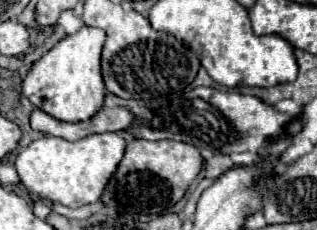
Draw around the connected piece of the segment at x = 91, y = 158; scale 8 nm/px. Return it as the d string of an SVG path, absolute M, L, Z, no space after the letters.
M116 132L106 134L90 134L82 140L68 142L56 136L44 136L28 144L16 156L16 170L22 184L52 202L60 202L68 208L80 208L90 202L98 202L112 174L116 172L122 156L124 156L126 140Z

